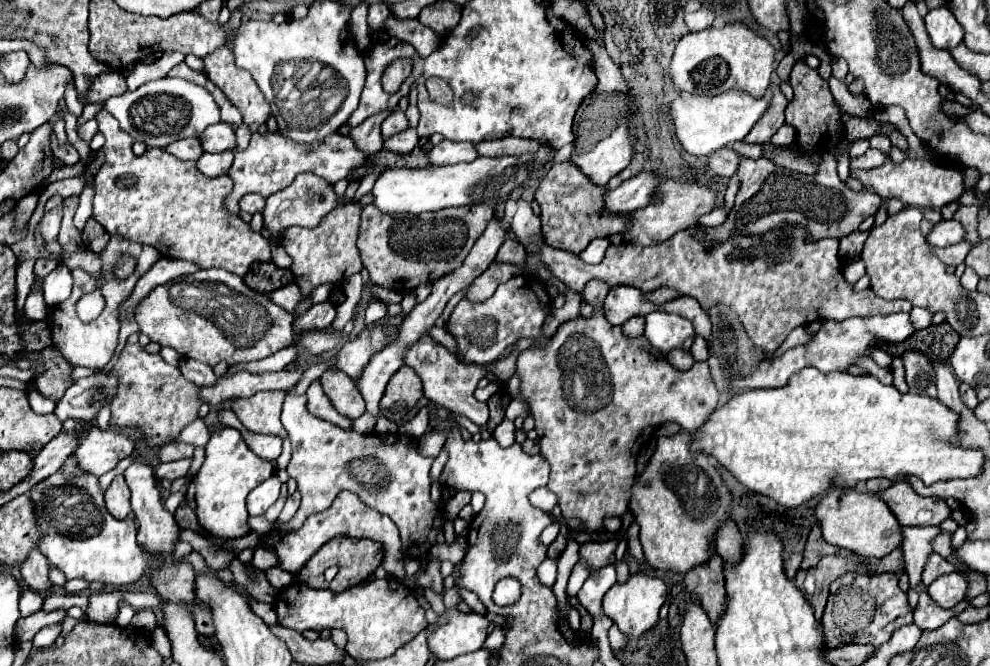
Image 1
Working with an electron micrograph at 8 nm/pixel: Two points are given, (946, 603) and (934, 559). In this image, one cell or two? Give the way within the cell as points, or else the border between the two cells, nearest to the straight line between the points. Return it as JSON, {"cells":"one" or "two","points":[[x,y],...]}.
{"cells":"two","points":[[925,589],[939,577],[961,571]]}

